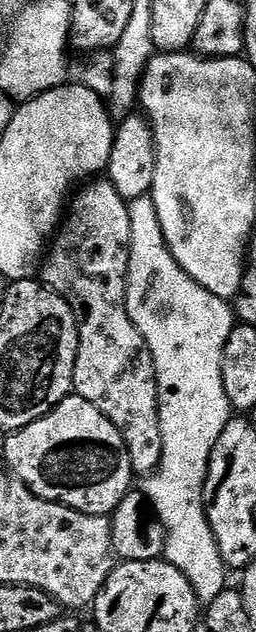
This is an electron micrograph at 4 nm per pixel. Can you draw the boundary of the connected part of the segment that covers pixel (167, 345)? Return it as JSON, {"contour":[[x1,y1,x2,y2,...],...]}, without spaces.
{"contour":[[152,198,132,200,129,203,129,216,131,242,129,243,127,313,130,321,139,329,139,333,143,333,151,349,151,357,157,370,155,378,159,425,163,435,161,460,157,470,144,480,143,494,165,530,163,556,165,562,175,565,175,569,179,569,179,573,183,573,183,577,191,581,191,589,195,589,198,604,208,605,211,601,215,601,215,597,219,597,219,593,227,590,225,583,227,568,207,521,203,493,213,446,215,441,219,441,219,433,223,433,231,418,227,393,223,389,221,366,227,337,235,326,235,311,226,300,215,297,210,291,203,289,203,285,196,283,182,269,179,261,175,261,171,249,165,243,163,229,159,225,159,217,155,213]]}

